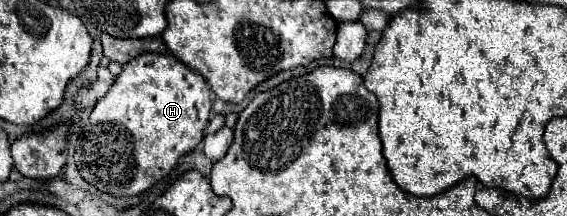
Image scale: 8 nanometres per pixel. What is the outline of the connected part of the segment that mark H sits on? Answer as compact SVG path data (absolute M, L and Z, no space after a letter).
M141 54L127 62L121 74L115 78L109 92L93 106L85 116L87 122L81 128L81 134L75 144L75 162L85 182L95 186L101 192L107 192L115 198L139 196L161 178L165 178L179 162L183 154L195 150L203 140L203 130L209 122L211 112L211 88L205 78L179 62L175 56L163 54Z

